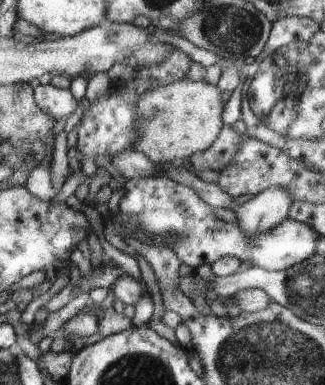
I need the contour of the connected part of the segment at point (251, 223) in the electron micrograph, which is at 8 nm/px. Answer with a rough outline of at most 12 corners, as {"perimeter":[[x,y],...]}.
{"perimeter":[[271,187],[237,209],[249,235],[291,218],[297,199]]}

